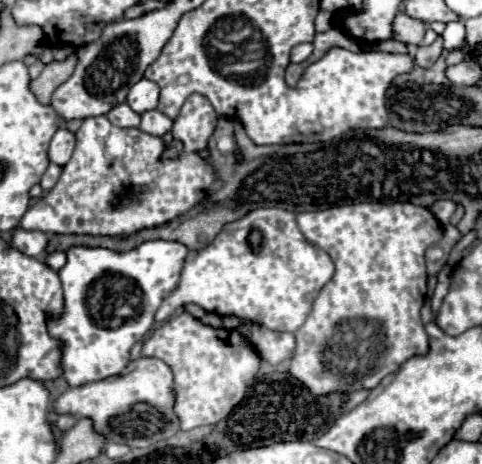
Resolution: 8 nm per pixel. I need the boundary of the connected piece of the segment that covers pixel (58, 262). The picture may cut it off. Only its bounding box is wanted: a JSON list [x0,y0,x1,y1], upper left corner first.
[46,252,66,270]

